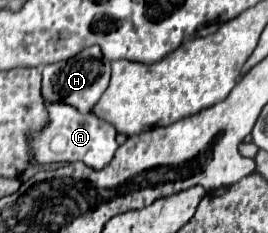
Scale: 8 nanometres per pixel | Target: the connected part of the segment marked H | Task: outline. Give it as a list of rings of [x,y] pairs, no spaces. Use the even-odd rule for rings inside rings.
[[[86,47],[68,61],[46,65],[42,71],[42,95],[52,103],[68,103],[80,113],[90,113],[94,103],[102,97],[110,81],[110,61],[106,61],[98,47]]]

